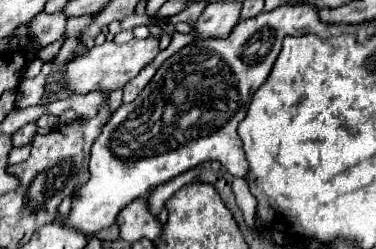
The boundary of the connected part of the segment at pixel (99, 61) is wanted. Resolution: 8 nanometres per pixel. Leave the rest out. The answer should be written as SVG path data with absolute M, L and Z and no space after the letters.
M146 37L146 39L130 39L124 45L118 45L114 41L104 41L102 45L96 45L88 49L84 55L72 59L66 69L66 87L74 93L88 93L88 91L114 91L124 87L130 79L138 75L142 67L152 63L152 59L160 53L158 49L160 39L158 37Z

